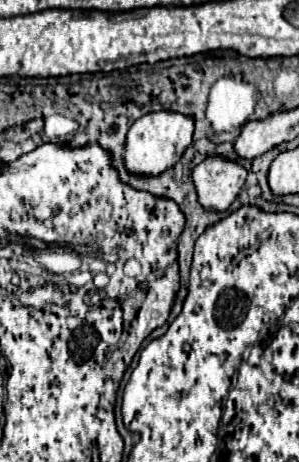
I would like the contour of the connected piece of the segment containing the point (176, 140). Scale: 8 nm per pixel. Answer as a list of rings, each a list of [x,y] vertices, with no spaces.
[[[151,112],[141,116],[133,122],[127,132],[125,148],[123,148],[123,162],[127,172],[135,176],[161,176],[177,164],[185,148],[193,142],[193,118],[183,116],[179,112]]]

